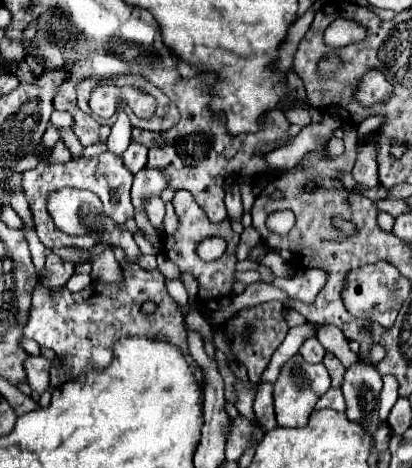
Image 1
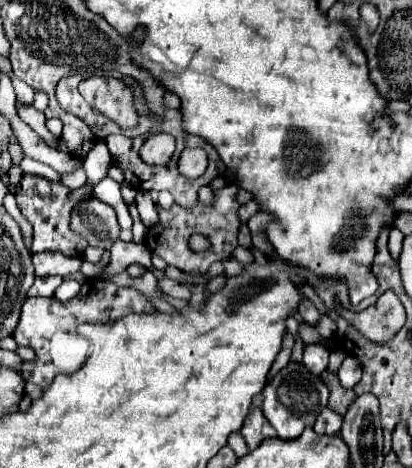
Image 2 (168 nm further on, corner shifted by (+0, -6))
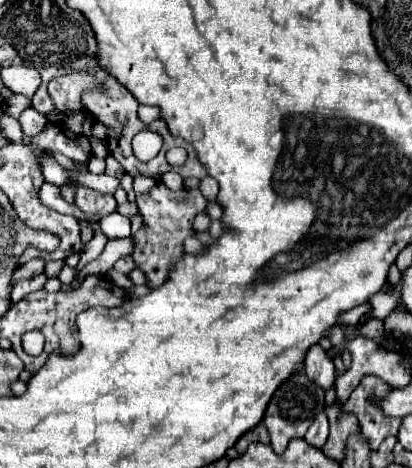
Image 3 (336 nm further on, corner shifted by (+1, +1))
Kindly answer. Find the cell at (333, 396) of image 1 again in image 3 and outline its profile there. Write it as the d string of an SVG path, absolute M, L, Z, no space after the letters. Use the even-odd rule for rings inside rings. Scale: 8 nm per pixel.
M319 412L319 416L315 416L313 424L309 426L305 434L305 442L315 448L323 448L323 444L327 442L327 436L329 436L329 422L327 422L325 412Z

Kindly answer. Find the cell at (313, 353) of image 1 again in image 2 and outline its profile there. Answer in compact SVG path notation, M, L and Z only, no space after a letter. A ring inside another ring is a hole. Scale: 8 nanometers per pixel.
M306 345L302 361L312 373L320 375L328 367L328 355L330 355L330 351L322 345Z

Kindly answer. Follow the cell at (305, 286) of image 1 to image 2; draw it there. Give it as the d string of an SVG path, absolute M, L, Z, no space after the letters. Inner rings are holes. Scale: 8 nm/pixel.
M304 297L304 301L298 305L298 313L300 313L302 319L304 319L306 323L310 323L310 325L316 325L318 319L320 319L320 313L318 313L316 305L314 305L308 297Z

